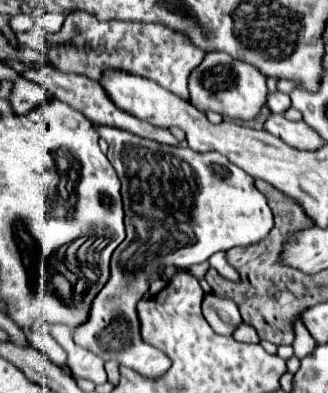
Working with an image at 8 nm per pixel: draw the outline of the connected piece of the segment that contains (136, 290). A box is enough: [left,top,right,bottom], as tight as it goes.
[73,127,273,377]

